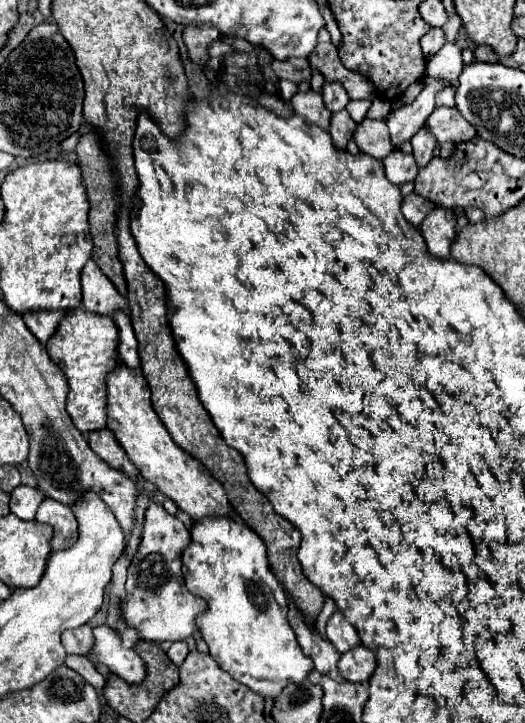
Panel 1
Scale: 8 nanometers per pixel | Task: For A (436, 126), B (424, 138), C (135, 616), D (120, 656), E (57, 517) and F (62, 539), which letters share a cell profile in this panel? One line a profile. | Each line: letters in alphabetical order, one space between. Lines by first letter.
A
B
C
D
E F

